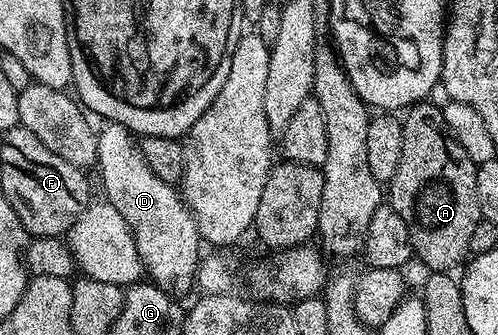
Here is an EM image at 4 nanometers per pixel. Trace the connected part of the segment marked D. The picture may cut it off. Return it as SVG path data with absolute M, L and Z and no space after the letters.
M115 123L103 127L105 129L99 130L96 139L96 156L100 181L108 192L105 193L106 200L131 227L140 262L157 287L173 295L190 292L192 285L194 289L196 270L202 260L202 238L192 212L184 204L177 186L163 181L148 166L132 130Z

